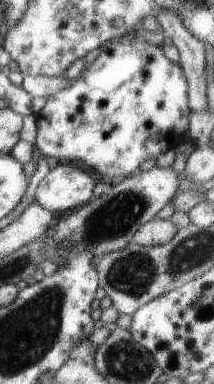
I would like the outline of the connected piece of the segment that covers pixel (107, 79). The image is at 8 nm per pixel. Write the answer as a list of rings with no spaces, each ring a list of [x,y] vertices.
[[[132,29],[106,41],[98,56],[74,81],[46,98],[46,104],[35,115],[34,145],[41,156],[56,159],[58,163],[74,164],[110,183],[136,173],[145,160],[156,158],[160,153],[184,143],[188,136],[190,112],[184,73],[178,64],[165,57],[160,47],[143,40],[137,30]]]

